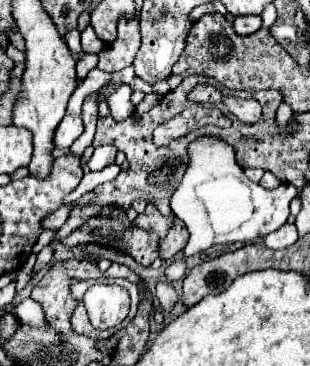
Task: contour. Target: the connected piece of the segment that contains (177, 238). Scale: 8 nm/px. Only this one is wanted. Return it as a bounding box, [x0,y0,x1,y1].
[159,221,189,261]

